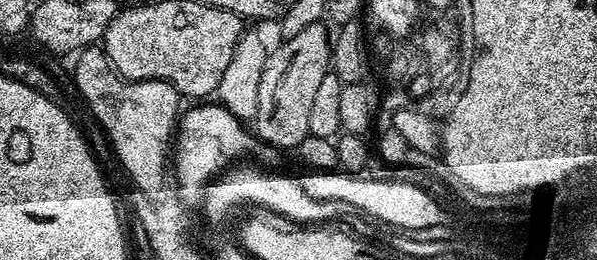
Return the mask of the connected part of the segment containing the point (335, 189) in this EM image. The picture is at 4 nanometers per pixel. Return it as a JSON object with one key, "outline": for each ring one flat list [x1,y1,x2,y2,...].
{"outline":[[314,170,305,173,298,178,298,181,311,199,347,202,350,208,361,209,389,225,399,227,398,230,409,232,413,229,423,229,423,226,431,225,439,219,441,203,415,185,365,179,366,177,336,170]]}

